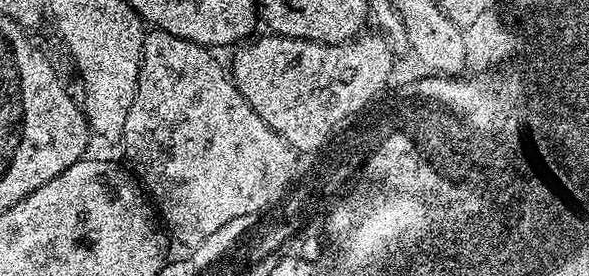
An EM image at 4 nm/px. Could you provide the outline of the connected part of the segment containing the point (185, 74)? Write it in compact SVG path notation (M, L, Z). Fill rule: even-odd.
M150 28L145 34L138 90L127 115L123 138L128 164L155 205L157 200L160 220L167 226L172 240L174 237L188 247L201 245L213 230L273 201L294 169L293 153L286 149L286 141L259 119L251 103L243 99L233 84L226 66L224 69L209 53L212 52L204 45Z

